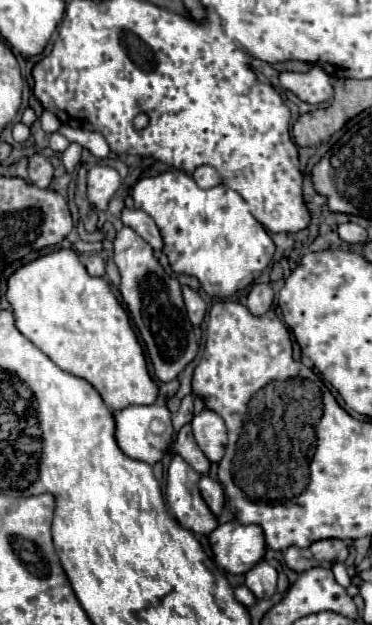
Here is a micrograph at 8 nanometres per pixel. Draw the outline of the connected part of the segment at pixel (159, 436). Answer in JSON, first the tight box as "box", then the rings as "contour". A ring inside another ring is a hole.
{"box":[113,404,173,464],"contour":[[[149,404],[149,406],[127,406],[123,410],[113,410],[115,418],[115,440],[123,454],[127,454],[133,460],[141,460],[147,464],[157,464],[167,454],[173,426],[171,426],[171,415],[165,404]]]}

